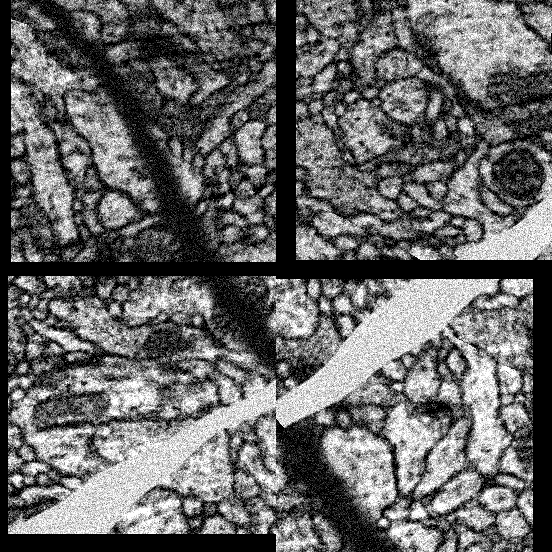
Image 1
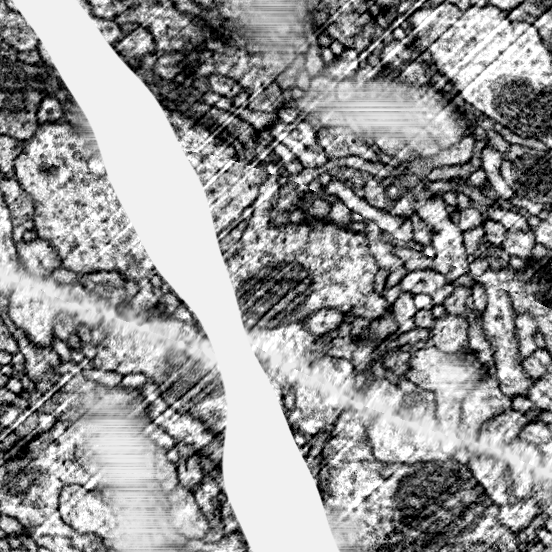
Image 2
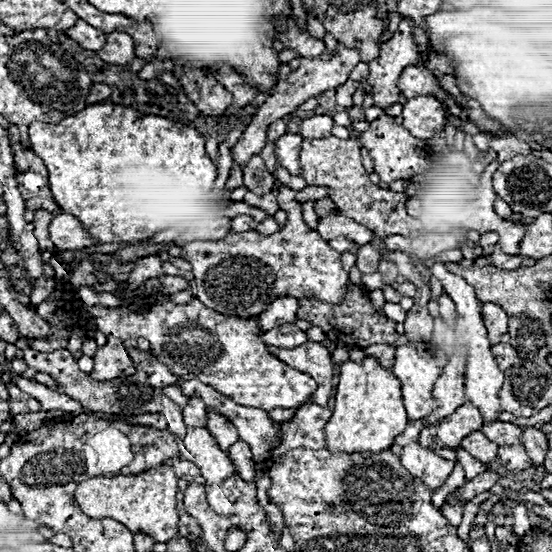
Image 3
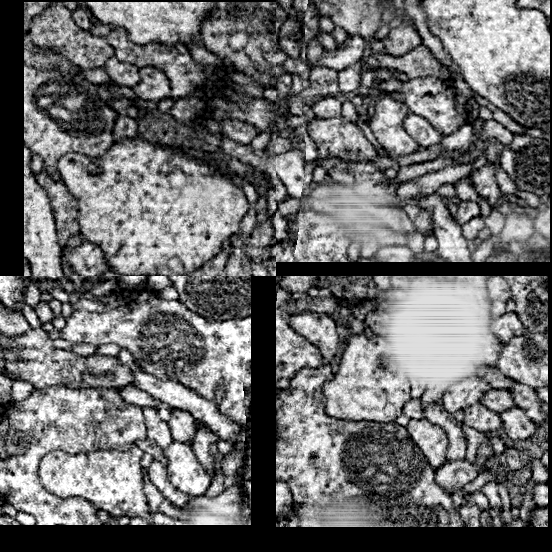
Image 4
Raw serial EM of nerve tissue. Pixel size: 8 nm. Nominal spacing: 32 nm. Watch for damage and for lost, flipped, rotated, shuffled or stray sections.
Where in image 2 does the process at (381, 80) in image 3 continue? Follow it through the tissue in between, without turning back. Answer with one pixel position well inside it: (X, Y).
(396, 54)

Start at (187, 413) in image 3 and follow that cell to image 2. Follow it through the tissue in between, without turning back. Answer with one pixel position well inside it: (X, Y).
(189, 471)

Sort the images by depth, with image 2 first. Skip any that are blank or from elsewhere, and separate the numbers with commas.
2, 4, 1, 3

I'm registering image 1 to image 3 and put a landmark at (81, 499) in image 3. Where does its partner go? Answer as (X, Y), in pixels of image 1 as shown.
(100, 443)

